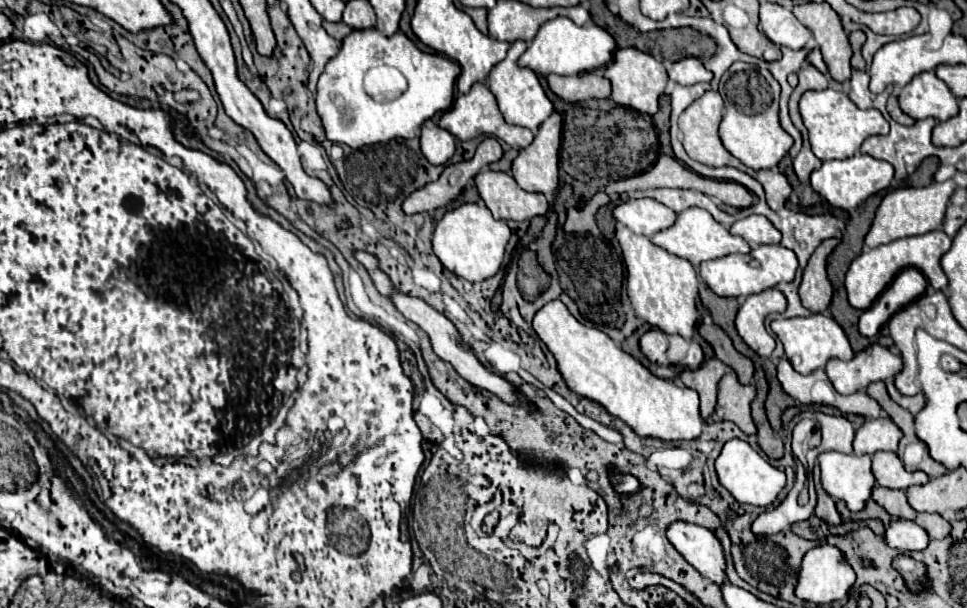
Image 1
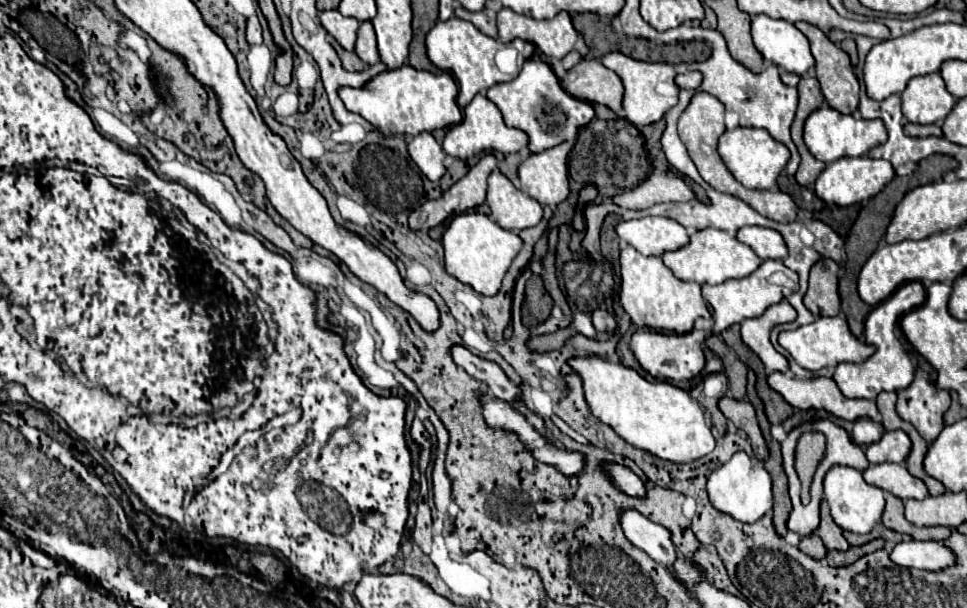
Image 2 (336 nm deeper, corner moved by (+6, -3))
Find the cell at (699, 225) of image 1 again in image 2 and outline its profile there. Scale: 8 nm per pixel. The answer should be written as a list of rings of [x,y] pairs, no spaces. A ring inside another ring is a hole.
[[[703,229],[703,231],[695,231],[689,237],[689,243],[683,245],[681,249],[675,251],[667,251],[663,253],[663,263],[673,271],[673,275],[681,281],[695,281],[695,283],[723,283],[727,279],[739,279],[739,277],[747,277],[749,273],[753,273],[759,265],[761,259],[753,253],[753,249],[741,241],[737,241],[735,237],[729,237],[725,231],[719,229]]]

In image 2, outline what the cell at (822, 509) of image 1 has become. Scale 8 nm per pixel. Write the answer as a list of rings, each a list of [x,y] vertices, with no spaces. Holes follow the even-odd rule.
[[[825,499],[821,501],[821,523],[819,523],[817,533],[823,539],[827,549],[837,549],[837,551],[847,551],[849,549],[849,543],[841,535],[841,527],[837,527],[835,521],[831,519],[831,515],[829,515],[829,505],[827,505]]]

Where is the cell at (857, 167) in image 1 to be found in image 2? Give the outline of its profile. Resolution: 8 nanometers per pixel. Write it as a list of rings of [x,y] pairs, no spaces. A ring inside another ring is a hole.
[[[841,157],[841,159],[829,163],[821,171],[821,175],[815,181],[815,193],[825,203],[833,203],[833,205],[839,205],[839,207],[847,207],[847,205],[855,205],[855,203],[867,201],[873,195],[877,195],[893,179],[893,175],[895,175],[895,171],[893,171],[891,163],[885,161],[885,159]]]

